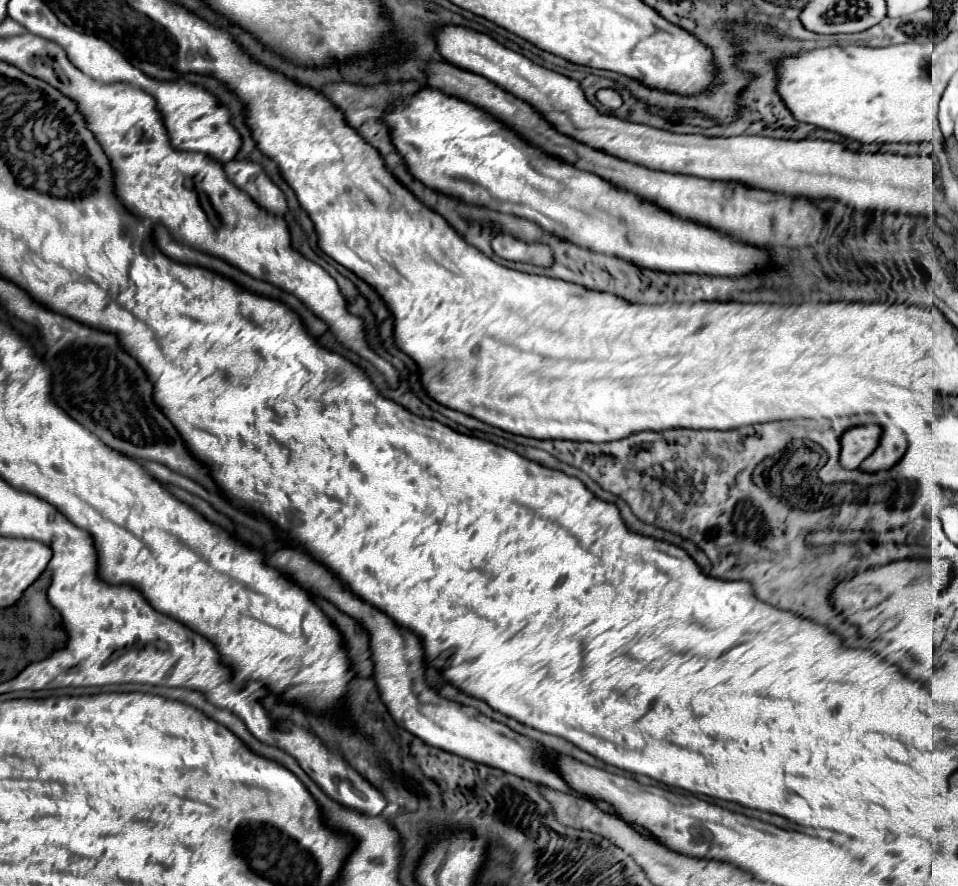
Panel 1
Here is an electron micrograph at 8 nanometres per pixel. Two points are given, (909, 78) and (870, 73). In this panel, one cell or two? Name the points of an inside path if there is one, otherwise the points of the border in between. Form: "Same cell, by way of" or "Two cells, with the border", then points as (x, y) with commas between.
Same cell, by way of (891, 72)

